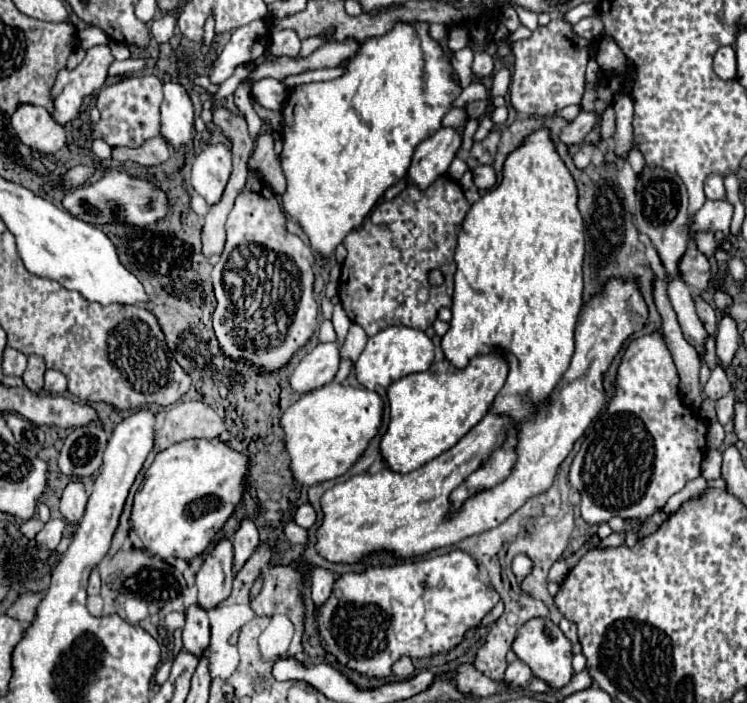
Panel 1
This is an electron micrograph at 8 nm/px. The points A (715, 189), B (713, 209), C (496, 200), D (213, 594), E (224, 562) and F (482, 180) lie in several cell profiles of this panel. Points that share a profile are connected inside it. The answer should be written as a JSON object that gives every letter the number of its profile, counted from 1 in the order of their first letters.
{"A":1,"B":2,"C":3,"D":4,"E":4,"F":5}

